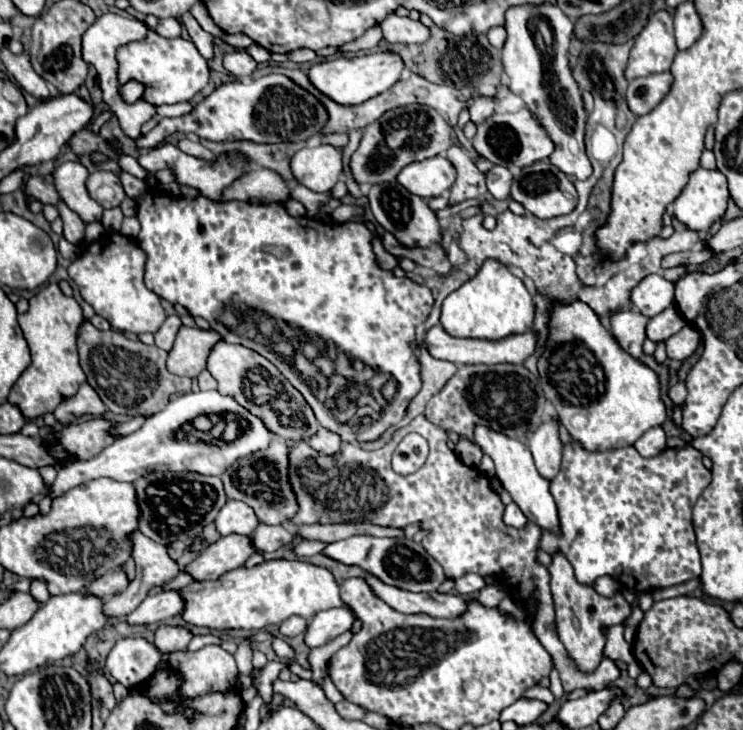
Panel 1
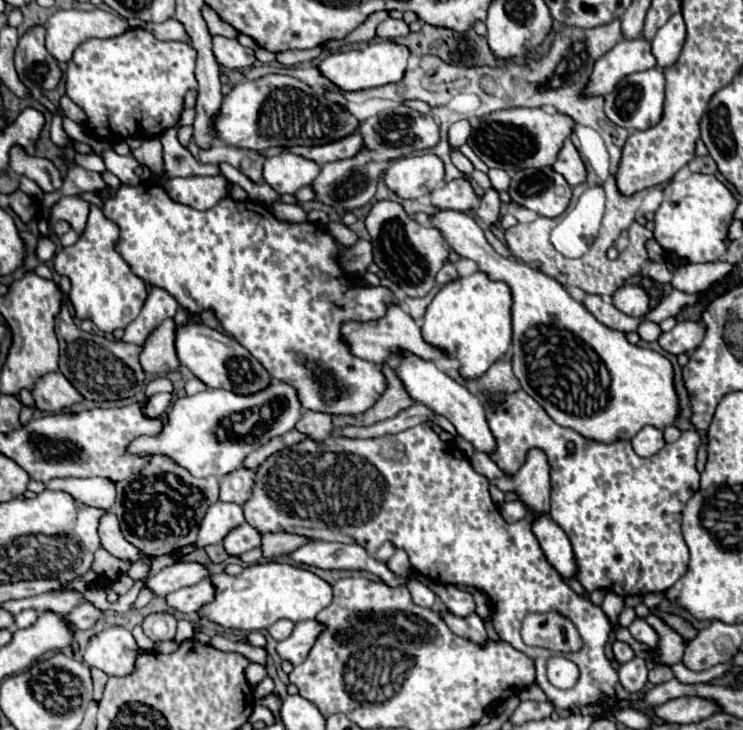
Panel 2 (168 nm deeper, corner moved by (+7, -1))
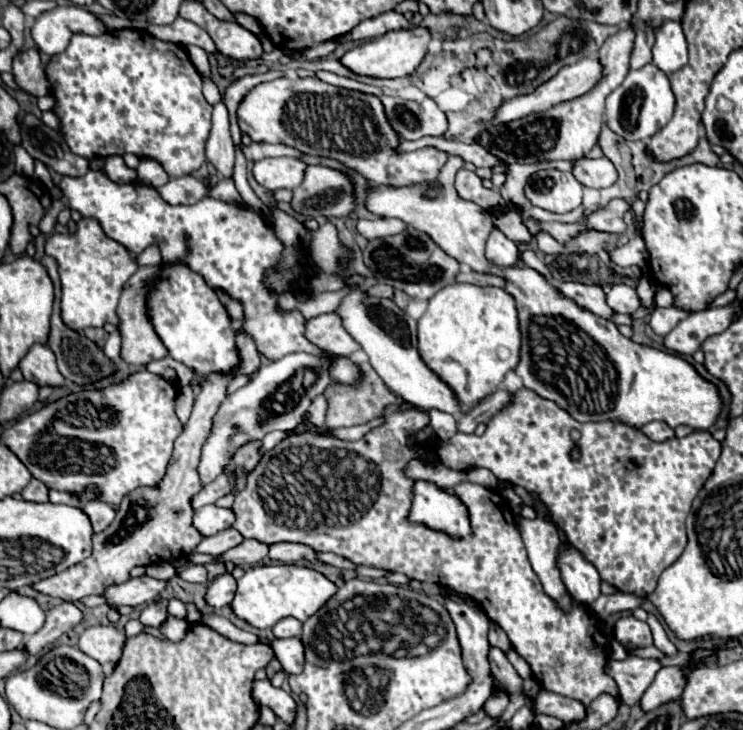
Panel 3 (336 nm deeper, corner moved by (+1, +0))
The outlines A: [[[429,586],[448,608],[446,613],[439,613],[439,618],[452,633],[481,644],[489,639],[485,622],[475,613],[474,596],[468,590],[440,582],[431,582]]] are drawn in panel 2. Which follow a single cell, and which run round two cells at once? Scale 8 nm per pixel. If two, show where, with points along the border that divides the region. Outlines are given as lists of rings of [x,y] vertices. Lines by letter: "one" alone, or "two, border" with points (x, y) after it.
A: two, border (448, 611), (458, 615), (474, 613)

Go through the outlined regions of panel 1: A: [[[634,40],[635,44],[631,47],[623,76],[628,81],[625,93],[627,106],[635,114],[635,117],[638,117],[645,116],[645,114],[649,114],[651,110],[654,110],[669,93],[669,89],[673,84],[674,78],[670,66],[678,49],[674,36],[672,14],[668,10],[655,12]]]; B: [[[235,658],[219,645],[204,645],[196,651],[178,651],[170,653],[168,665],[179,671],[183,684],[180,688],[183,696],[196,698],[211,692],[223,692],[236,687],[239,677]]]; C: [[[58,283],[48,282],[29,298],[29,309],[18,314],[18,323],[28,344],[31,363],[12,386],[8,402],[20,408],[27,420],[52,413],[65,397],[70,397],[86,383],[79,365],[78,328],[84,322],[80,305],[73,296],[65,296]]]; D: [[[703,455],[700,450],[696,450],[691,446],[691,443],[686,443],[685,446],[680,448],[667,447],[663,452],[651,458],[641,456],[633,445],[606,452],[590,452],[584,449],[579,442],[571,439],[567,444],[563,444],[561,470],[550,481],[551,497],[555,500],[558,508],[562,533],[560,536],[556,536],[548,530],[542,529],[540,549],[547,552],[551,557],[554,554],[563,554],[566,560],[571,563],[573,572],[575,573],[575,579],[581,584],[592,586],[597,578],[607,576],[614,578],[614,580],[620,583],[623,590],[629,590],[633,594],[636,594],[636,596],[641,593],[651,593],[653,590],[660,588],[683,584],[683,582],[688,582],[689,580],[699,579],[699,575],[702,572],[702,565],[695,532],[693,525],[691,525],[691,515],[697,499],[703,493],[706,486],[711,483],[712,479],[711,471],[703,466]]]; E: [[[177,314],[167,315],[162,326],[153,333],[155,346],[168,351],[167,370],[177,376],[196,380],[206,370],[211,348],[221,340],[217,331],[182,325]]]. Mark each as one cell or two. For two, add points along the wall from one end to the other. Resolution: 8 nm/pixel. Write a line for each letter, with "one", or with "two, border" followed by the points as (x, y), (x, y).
A: two, border (669, 71), (648, 73), (628, 81)
B: one
C: one
D: one
E: two, border (181, 324), (174, 337), (174, 342), (168, 351)

